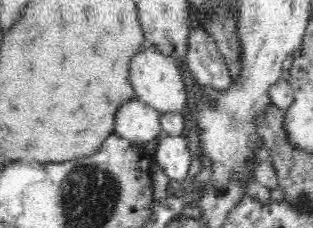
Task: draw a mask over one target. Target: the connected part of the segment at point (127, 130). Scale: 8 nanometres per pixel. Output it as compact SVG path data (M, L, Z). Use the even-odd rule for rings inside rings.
M133 99L123 103L115 115L114 134L143 148L161 134L161 112Z

